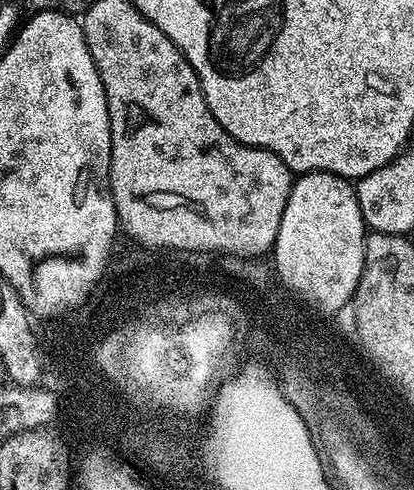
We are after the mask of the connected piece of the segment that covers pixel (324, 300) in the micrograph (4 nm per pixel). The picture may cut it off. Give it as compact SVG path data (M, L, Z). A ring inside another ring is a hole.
M324 170L303 172L291 183L289 200L273 247L273 267L289 290L295 290L314 304L325 304L328 311L333 311L349 301L361 280L364 241L365 227L354 185L348 179Z

